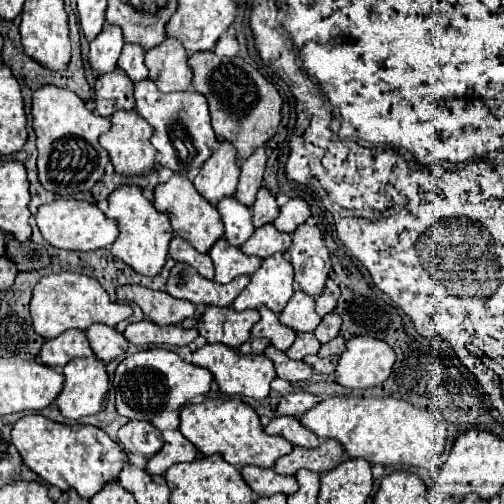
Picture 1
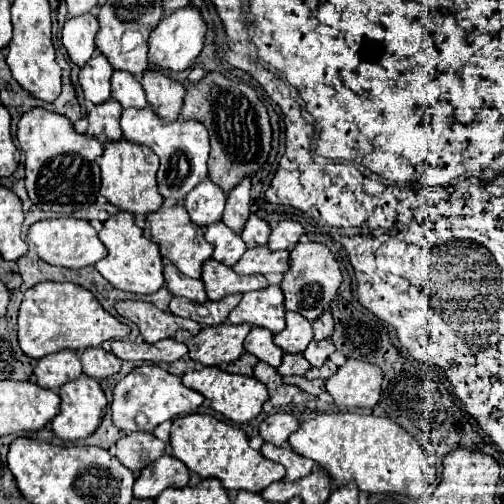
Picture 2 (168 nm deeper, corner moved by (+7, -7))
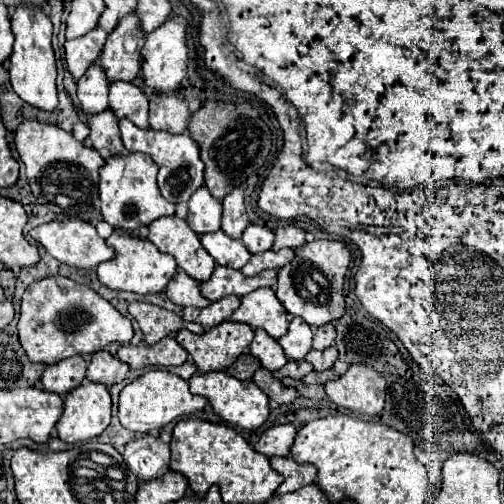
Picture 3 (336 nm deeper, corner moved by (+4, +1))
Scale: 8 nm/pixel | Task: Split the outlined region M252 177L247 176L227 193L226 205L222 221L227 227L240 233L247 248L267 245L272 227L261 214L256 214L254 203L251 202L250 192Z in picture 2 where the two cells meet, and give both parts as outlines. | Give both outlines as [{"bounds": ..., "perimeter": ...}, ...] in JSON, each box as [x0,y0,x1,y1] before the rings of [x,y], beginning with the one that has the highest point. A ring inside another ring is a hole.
[{"bounds":[222,176,254,233],"perimeter":[[[247,176],[227,193],[222,221],[227,227],[238,233],[243,231],[245,223],[254,209],[254,203],[251,202],[250,196],[251,185],[252,177]]]},{"bounds":[240,209,272,249],"perimeter":[[[253,209],[243,231],[240,232],[240,236],[248,249],[261,247],[261,245],[267,245],[271,230],[272,227],[269,223],[264,220],[261,214],[256,214]]]}]

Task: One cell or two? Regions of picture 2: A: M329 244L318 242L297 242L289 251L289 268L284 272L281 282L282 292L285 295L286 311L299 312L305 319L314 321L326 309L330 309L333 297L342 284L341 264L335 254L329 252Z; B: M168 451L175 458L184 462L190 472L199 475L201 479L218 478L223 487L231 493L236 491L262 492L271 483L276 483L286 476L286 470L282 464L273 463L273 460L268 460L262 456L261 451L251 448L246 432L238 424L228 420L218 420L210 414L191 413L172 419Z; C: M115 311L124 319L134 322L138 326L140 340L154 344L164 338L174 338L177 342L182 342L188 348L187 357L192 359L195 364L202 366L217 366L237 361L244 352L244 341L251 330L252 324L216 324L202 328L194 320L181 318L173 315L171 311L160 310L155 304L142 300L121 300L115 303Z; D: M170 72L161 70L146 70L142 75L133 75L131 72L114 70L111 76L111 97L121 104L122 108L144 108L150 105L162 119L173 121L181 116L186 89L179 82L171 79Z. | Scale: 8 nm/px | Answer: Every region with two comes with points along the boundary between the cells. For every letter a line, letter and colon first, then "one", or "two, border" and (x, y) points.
A: one
B: one
C: two, border (202, 328), (196, 333), (181, 328), (174, 337)
D: two, border (139, 76), (142, 90), (148, 104)

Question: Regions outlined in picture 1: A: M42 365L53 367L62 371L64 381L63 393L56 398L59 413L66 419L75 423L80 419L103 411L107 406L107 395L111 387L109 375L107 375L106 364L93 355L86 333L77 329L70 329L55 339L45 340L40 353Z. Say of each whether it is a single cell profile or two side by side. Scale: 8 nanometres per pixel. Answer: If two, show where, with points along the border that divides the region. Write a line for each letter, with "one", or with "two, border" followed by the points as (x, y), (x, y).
A: two, border (92, 354), (70, 360), (61, 370)

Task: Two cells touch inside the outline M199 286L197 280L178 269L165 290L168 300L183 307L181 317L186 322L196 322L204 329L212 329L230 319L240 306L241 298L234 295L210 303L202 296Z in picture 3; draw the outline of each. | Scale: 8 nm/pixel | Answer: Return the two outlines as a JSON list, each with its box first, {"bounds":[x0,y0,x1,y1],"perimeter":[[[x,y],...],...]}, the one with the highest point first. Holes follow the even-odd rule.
[{"bounds":[165,270,211,308],"perimeter":[[[183,270],[176,271],[172,281],[168,283],[165,294],[168,300],[177,306],[187,308],[206,308],[211,304],[200,292],[200,283]]]},{"bounds":[181,295,241,329],"perimeter":[[[230,295],[221,300],[212,302],[206,308],[183,308],[181,317],[186,322],[196,322],[201,324],[204,329],[212,329],[224,322],[238,309],[241,303],[241,298],[238,296]]]}]

